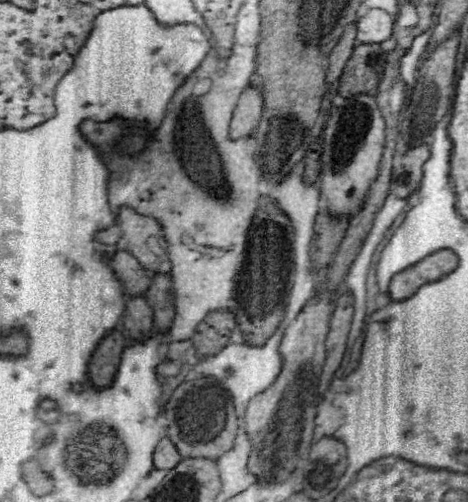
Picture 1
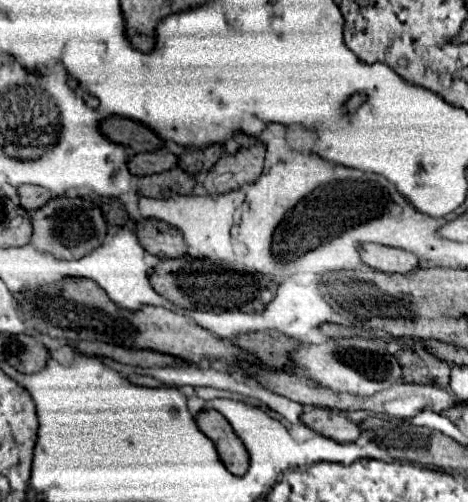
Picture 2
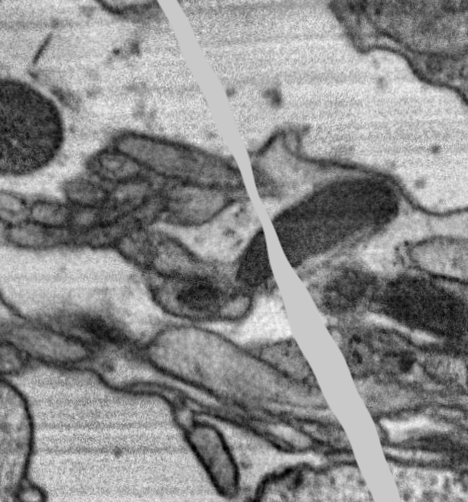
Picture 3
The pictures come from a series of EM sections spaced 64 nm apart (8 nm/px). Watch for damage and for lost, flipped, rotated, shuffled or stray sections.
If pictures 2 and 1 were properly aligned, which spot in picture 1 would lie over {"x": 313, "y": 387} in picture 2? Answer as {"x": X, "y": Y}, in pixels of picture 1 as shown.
{"x": 374, "y": 179}

